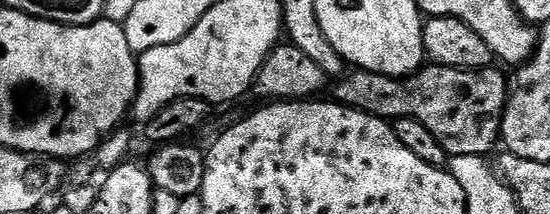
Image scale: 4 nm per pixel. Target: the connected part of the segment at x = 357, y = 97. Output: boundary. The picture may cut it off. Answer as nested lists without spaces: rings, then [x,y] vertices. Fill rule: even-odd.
[[[426,66],[409,78],[399,78],[354,70],[343,75],[335,83],[339,84],[334,88],[333,99],[348,108],[355,108],[358,112],[366,112],[370,116],[380,116],[387,122],[393,122],[400,118],[413,118],[413,120],[420,121],[424,126],[428,126],[428,130],[432,130],[432,134],[436,134],[447,157],[486,156],[493,150],[494,143],[496,145],[499,143],[502,112],[506,108],[508,91],[507,77],[505,80],[500,73],[494,71],[493,67],[481,70],[463,70],[461,68]]]

